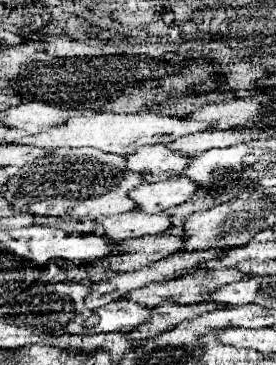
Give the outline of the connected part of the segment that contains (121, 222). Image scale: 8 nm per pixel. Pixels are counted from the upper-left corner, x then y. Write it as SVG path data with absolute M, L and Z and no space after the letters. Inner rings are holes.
M132 210L132 212L104 218L98 224L96 234L102 234L104 238L120 242L126 238L164 234L168 230L168 224L170 224L170 218L166 214L144 214L140 210Z

